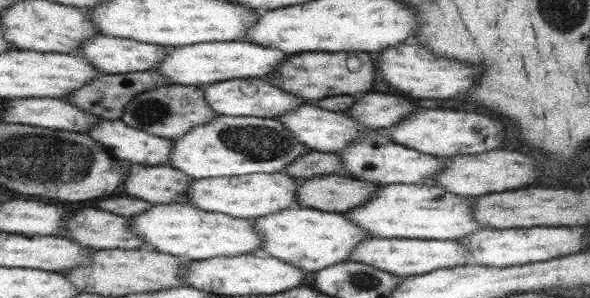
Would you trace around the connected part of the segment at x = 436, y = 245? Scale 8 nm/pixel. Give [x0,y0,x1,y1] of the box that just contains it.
[345,238,469,278]

